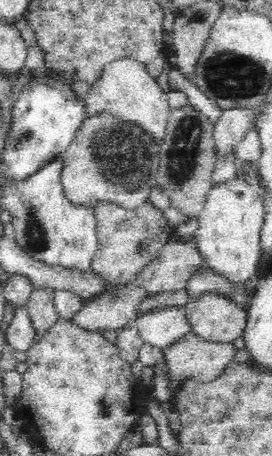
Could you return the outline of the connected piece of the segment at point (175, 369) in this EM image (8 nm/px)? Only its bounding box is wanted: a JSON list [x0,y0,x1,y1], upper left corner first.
[164,331,237,437]

